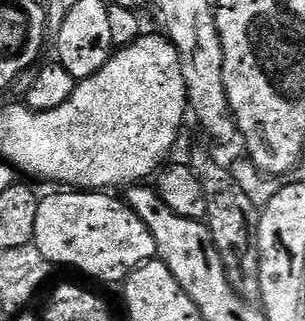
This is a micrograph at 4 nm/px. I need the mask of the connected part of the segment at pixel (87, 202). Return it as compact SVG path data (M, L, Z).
M60 192L64 194L48 194L40 198L38 204L38 220L34 223L34 245L53 267L73 266L100 282L123 283L128 275L139 266L156 258L154 236L146 224L128 207L127 201L120 202L108 192Z

